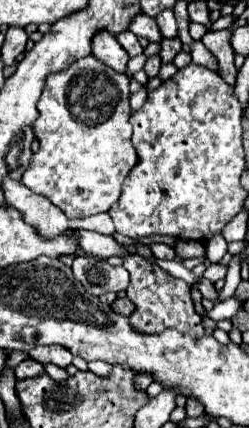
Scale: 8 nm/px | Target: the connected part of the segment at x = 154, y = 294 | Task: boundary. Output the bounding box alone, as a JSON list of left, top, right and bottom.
[125,255,205,337]

